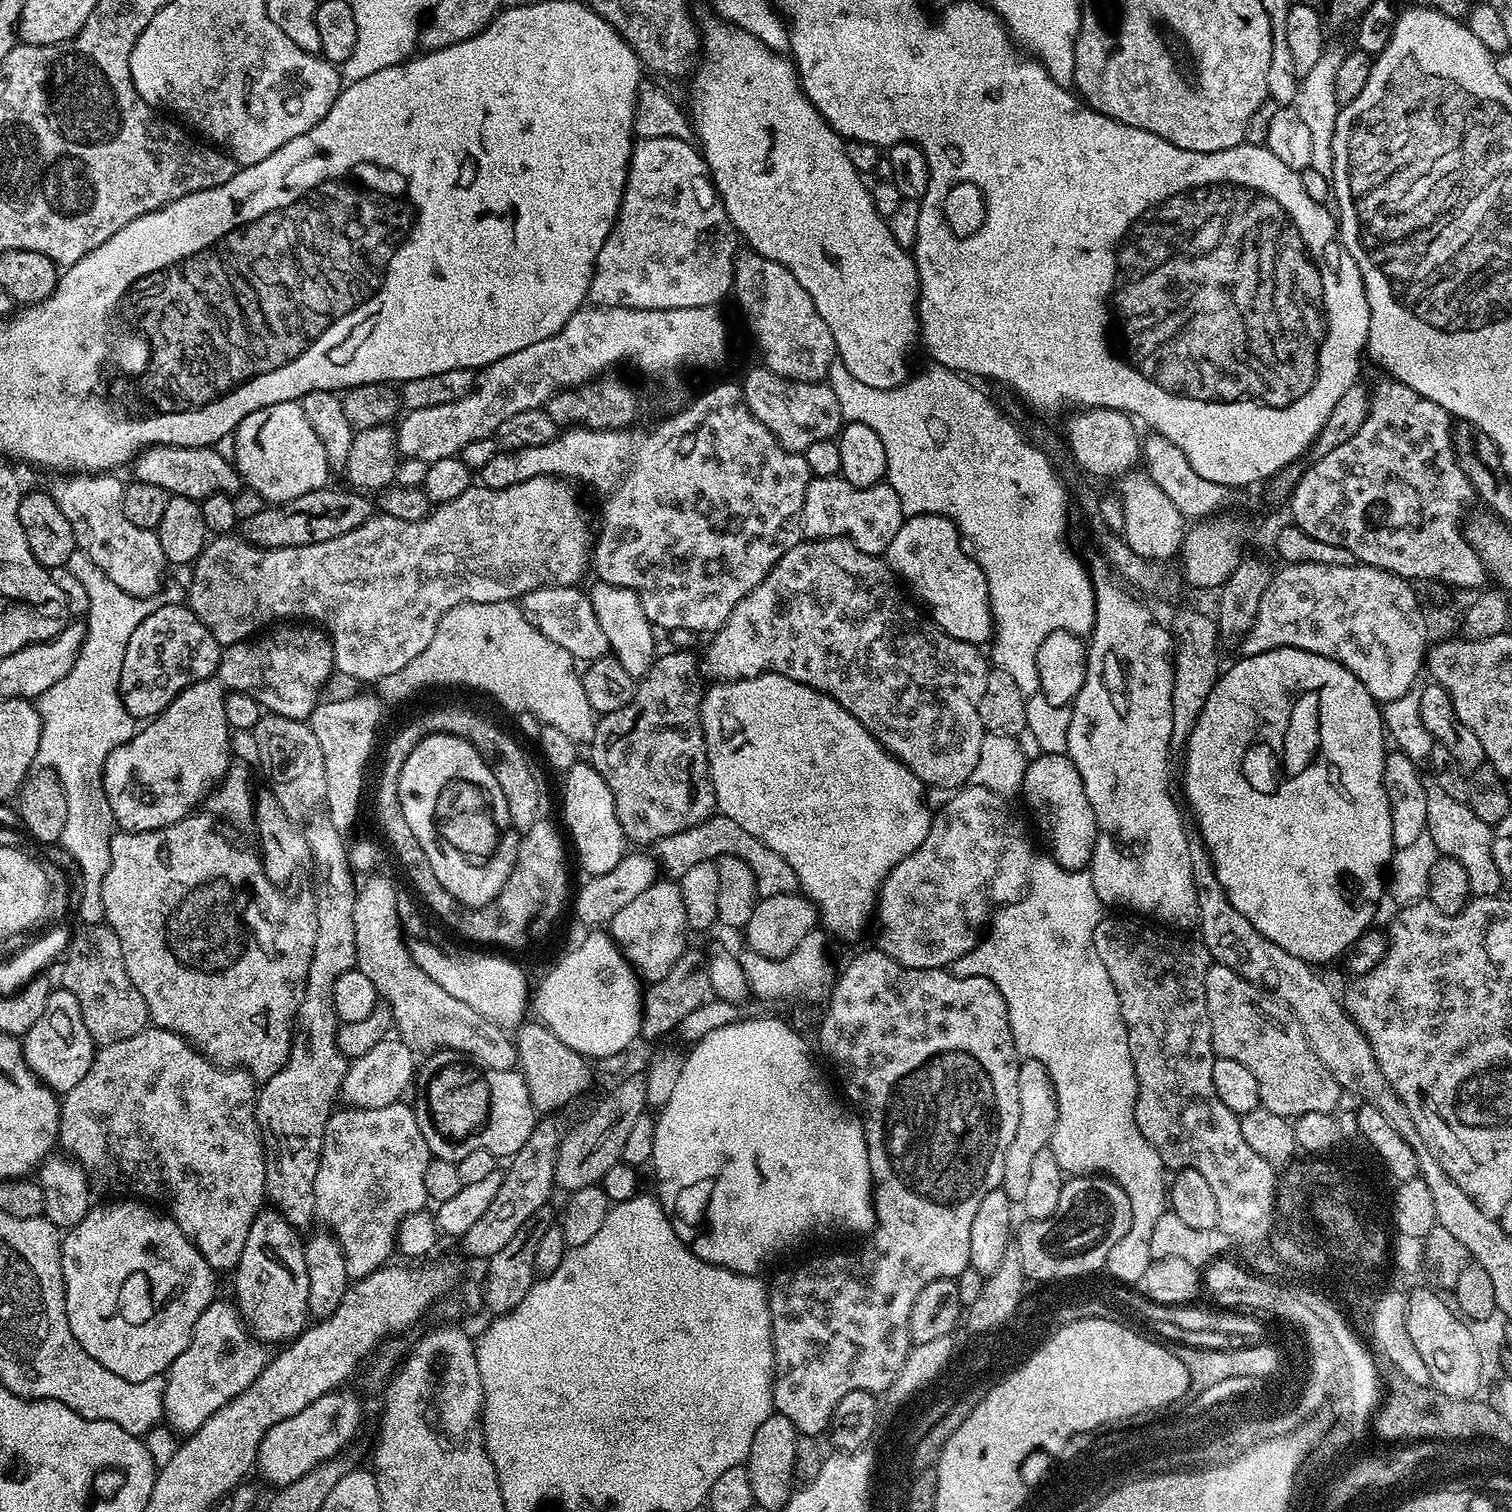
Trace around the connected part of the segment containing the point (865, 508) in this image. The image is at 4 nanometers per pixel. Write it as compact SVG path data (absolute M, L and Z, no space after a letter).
M818 476L808 482L800 526L807 539L845 536L858 546L858 550L871 556L880 556L888 549L890 542L894 542L894 534L898 534L905 519L898 494L894 494L894 490L886 482L859 488L850 486L850 482L840 476Z

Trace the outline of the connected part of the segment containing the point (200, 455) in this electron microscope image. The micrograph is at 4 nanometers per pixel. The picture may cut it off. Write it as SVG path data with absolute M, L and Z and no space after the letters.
M153 444L151 448L145 448L135 457L131 465L131 475L142 482L151 482L153 486L162 486L162 490L166 490L169 496L181 496L197 502L219 492L236 494L236 491L242 488L240 473L236 471L233 461L227 455L224 457L216 451L220 450L212 446L187 448Z

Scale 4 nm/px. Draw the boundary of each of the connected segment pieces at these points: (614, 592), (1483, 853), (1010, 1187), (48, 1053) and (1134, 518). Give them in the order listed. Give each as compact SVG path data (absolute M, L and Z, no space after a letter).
M601 580L595 583L592 590L589 589L588 595L595 618L609 642L609 649L633 679L643 679L656 660L658 647L656 648L654 642L654 634L656 634L654 626L646 618L641 599L629 588L616 587Z
M1435 782L1427 785L1426 794L1426 822L1430 838L1434 838L1434 846L1437 853L1449 856L1466 869L1466 878L1470 878L1470 890L1472 896L1500 896L1506 881L1502 874L1498 874L1498 865L1492 857L1492 829L1493 825L1482 822L1474 810L1470 810L1467 802L1458 798L1450 798L1442 786Z
M1021 1059L1018 1070L1018 1130L1014 1130L1014 1139L1011 1140L1010 1146L1006 1146L1006 1158L1002 1158L1002 1182L1000 1183L1000 1188L1006 1190L1006 1198L1010 1198L1013 1205L1023 1205L1034 1158L1041 1150L1050 1147L1057 1122L1056 1091L1046 1066L1042 1066L1042 1062Z
M62 986L50 993L46 1010L22 1037L22 1047L24 1060L40 1083L57 1094L74 1090L74 1086L78 1086L78 1082L86 1076L86 1070L90 1070L94 1055L90 1030L86 1030L86 1022L82 1022L78 998Z
M1140 470L1137 476L1128 474L1119 481L1120 491L1118 497L1122 510L1125 512L1125 526L1122 537L1130 546L1130 550L1148 560L1168 562L1179 553L1181 544L1184 543L1186 531L1186 518L1162 494L1162 486L1158 486L1150 477L1147 471Z

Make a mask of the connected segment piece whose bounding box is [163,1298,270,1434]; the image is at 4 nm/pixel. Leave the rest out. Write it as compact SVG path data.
M223 1298L213 1300L210 1306L206 1306L206 1310L202 1310L202 1314L198 1314L198 1322L194 1322L194 1330L190 1334L186 1350L182 1350L178 1358L174 1358L174 1362L163 1377L163 1419L167 1427L176 1434L197 1432L202 1422L210 1418L210 1414L222 1410L222 1406L226 1406L235 1396L242 1394L242 1390L246 1390L254 1382L254 1378L262 1374L262 1370L268 1366L269 1359L269 1349L249 1333L235 1303L228 1301L227 1304Z

